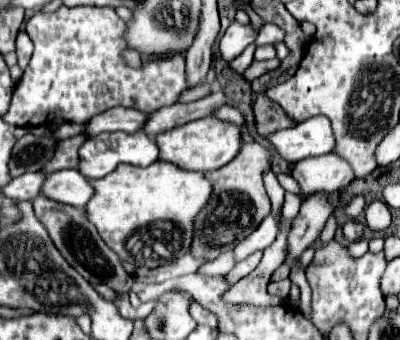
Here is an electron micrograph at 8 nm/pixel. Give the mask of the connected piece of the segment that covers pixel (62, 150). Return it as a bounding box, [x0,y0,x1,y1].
[41,134,87,172]

